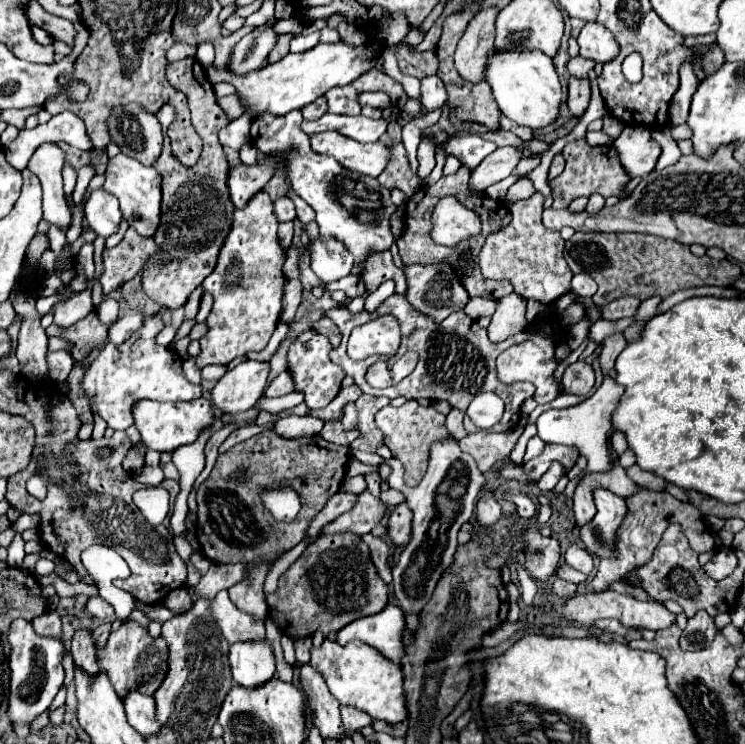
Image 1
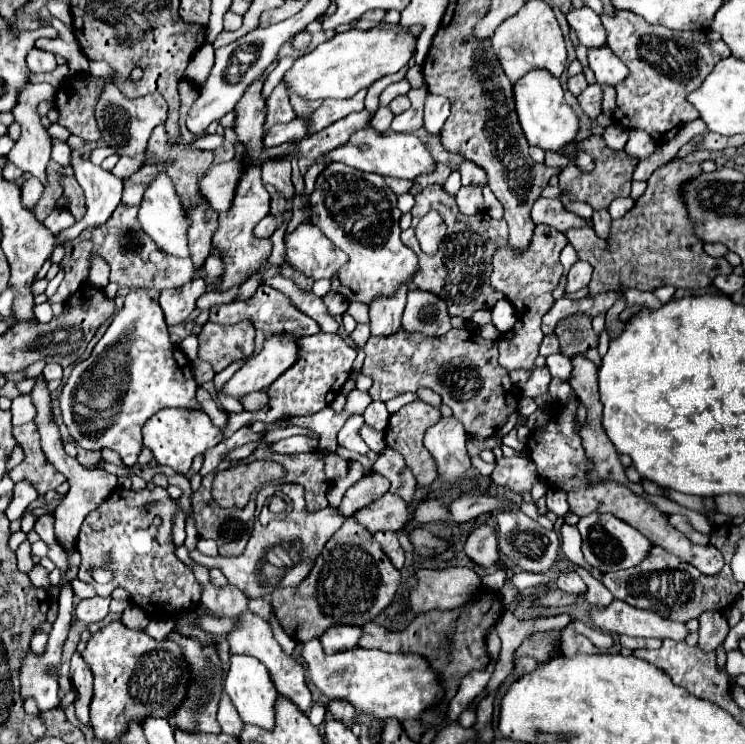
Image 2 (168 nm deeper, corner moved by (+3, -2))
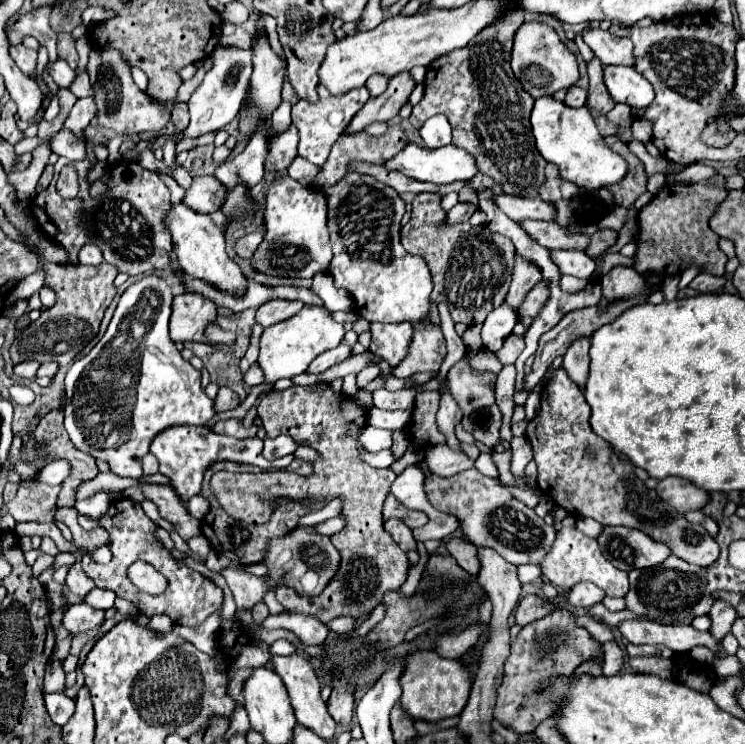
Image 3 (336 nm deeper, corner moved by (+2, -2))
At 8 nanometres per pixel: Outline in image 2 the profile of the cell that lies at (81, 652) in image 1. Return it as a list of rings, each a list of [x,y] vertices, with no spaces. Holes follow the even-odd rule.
[[[75,651],[71,657],[71,681],[73,681],[73,689],[75,689],[75,711],[77,711],[77,719],[85,725],[89,725],[89,705],[93,699],[93,673],[87,667],[87,663],[83,661],[81,653]]]

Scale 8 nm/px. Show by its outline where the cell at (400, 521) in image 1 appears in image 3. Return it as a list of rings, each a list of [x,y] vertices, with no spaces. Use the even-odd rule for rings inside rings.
[[[450,539],[446,543],[446,549],[450,551],[450,555],[458,561],[458,565],[462,569],[466,569],[470,575],[478,575],[480,573],[480,561],[478,561],[478,549],[468,543],[466,539]]]

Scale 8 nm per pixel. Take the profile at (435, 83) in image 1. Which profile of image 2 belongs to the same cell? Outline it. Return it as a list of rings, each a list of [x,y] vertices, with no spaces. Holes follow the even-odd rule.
[[[427,91],[425,97],[425,129],[429,133],[439,133],[449,115],[449,101],[441,95]]]

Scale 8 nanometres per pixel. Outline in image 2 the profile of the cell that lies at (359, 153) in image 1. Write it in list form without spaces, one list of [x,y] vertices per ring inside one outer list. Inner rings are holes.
[[[357,131],[341,147],[327,151],[325,157],[329,157],[331,161],[351,165],[365,173],[377,173],[381,177],[401,177],[401,179],[415,179],[421,173],[431,173],[433,165],[435,165],[429,151],[425,149],[425,145],[415,135],[409,135],[409,133]]]

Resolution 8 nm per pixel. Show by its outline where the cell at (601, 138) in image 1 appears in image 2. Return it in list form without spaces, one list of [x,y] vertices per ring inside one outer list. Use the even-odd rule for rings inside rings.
[[[609,125],[601,137],[611,149],[623,149],[627,143],[627,137],[629,137],[629,129],[619,127],[619,125]]]

